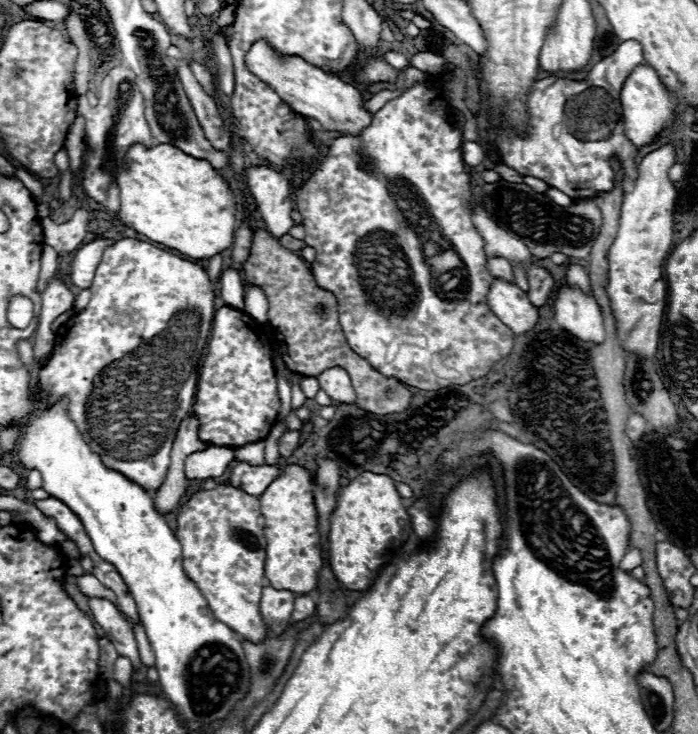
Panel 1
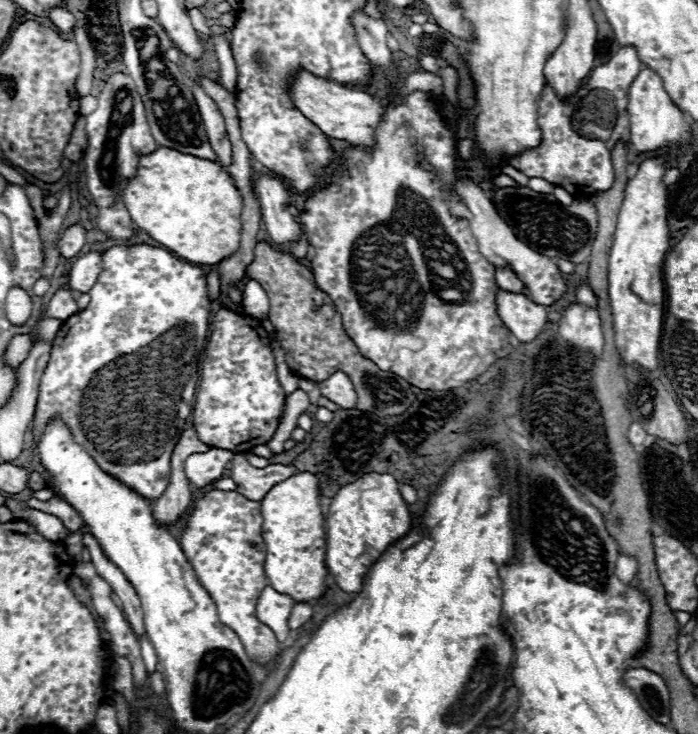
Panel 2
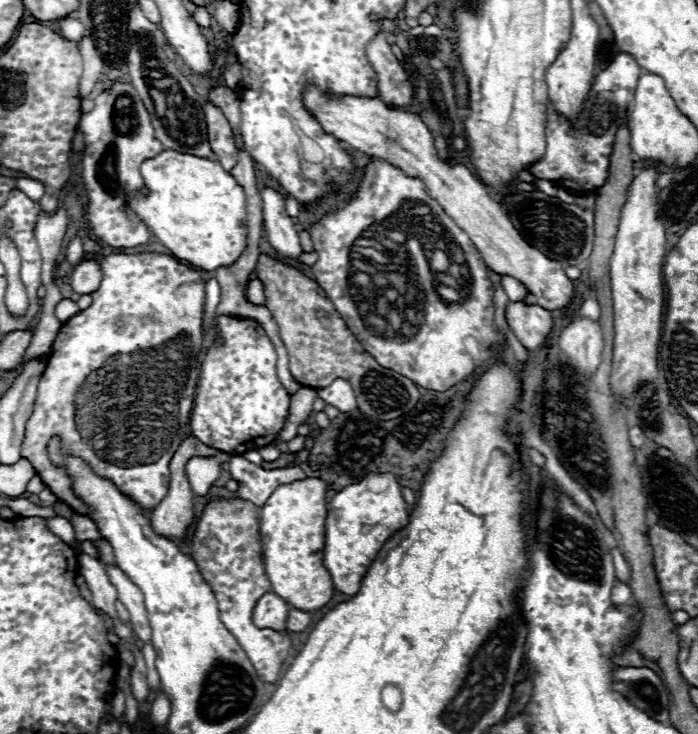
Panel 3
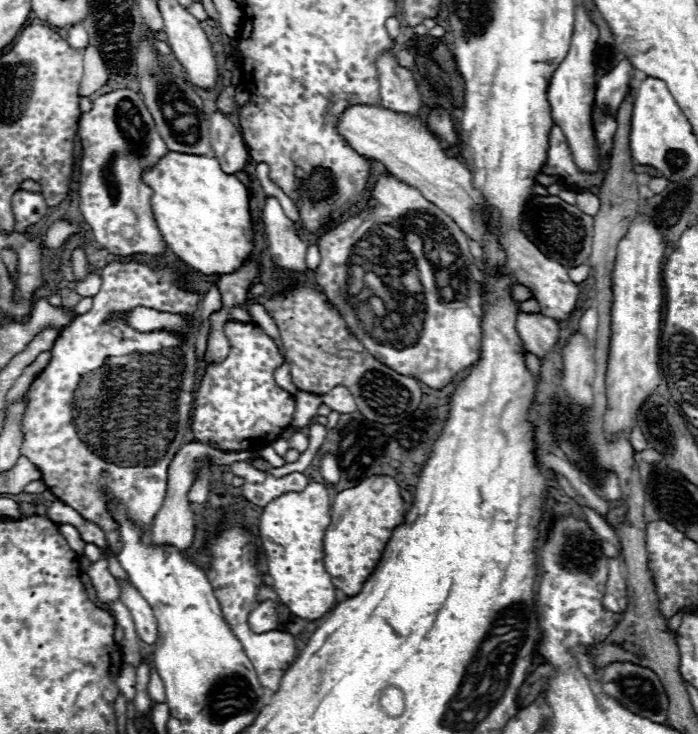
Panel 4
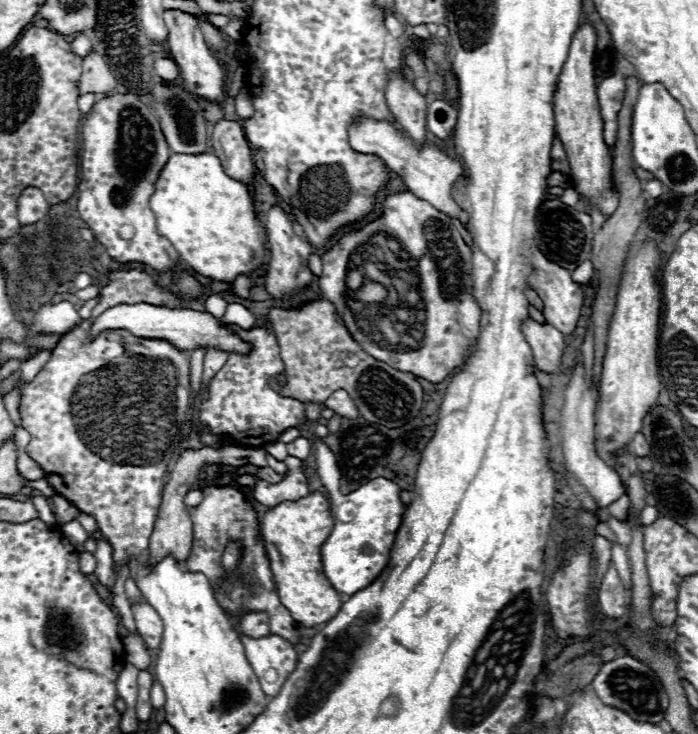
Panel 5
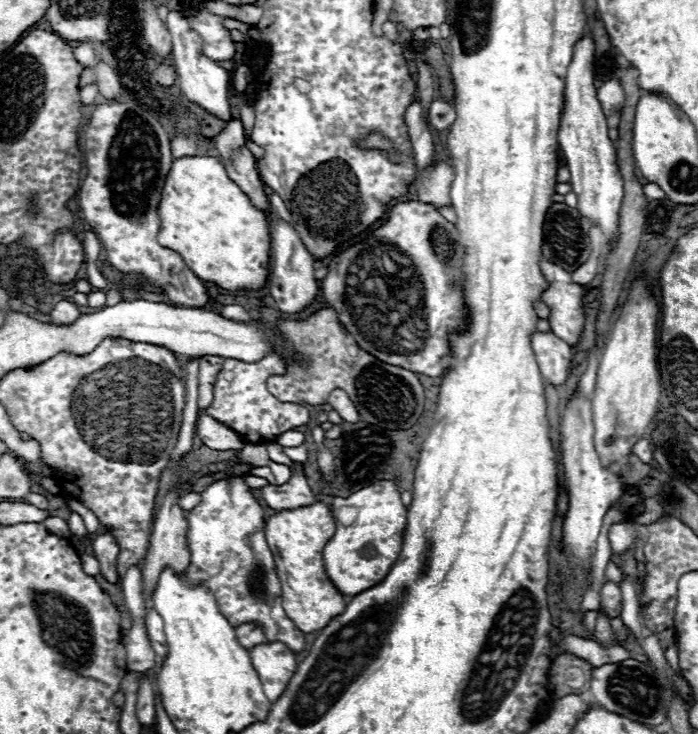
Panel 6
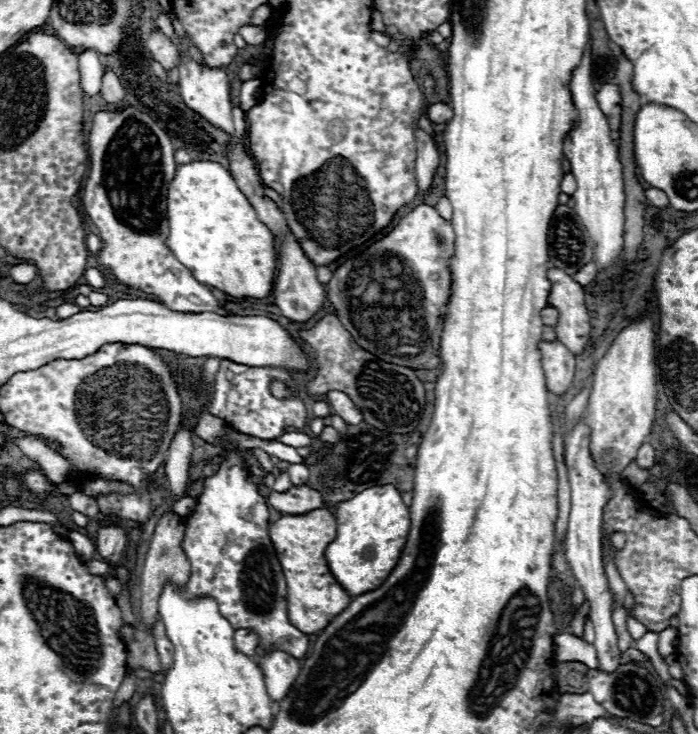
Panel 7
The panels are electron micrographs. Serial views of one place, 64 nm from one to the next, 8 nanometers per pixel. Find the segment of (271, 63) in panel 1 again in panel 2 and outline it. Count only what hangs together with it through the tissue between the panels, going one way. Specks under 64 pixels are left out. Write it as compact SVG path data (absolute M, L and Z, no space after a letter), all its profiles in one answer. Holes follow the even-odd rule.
M300 68L294 74L288 94L290 94L294 106L308 120L312 120L326 136L342 138L350 144L362 144L362 146L374 144L374 128L378 126L380 116L384 112L384 106L378 104L378 98L372 98L366 92L360 92L360 90L354 90L348 86L340 86L336 82L314 76L312 72L308 72L304 68Z

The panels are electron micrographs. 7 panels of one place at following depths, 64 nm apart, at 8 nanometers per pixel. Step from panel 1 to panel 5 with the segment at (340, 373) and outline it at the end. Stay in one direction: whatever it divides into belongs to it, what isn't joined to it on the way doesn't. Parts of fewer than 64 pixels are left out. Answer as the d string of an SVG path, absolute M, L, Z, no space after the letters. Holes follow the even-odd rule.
M336 390L336 392L332 392L330 396L328 396L328 400L324 402L324 406L326 408L330 408L330 410L334 410L336 414L340 414L340 416L346 416L346 418L356 418L358 416L358 410L356 410L356 406L354 406L354 400L348 396L348 392L346 390Z

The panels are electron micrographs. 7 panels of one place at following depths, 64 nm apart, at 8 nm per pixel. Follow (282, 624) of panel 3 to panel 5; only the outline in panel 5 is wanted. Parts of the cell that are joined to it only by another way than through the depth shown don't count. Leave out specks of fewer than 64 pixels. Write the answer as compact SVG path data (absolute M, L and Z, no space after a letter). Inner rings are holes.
M252 612L252 614L246 614L242 618L242 630L244 634L248 636L264 636L270 632L270 624L268 624L268 614L266 612Z

